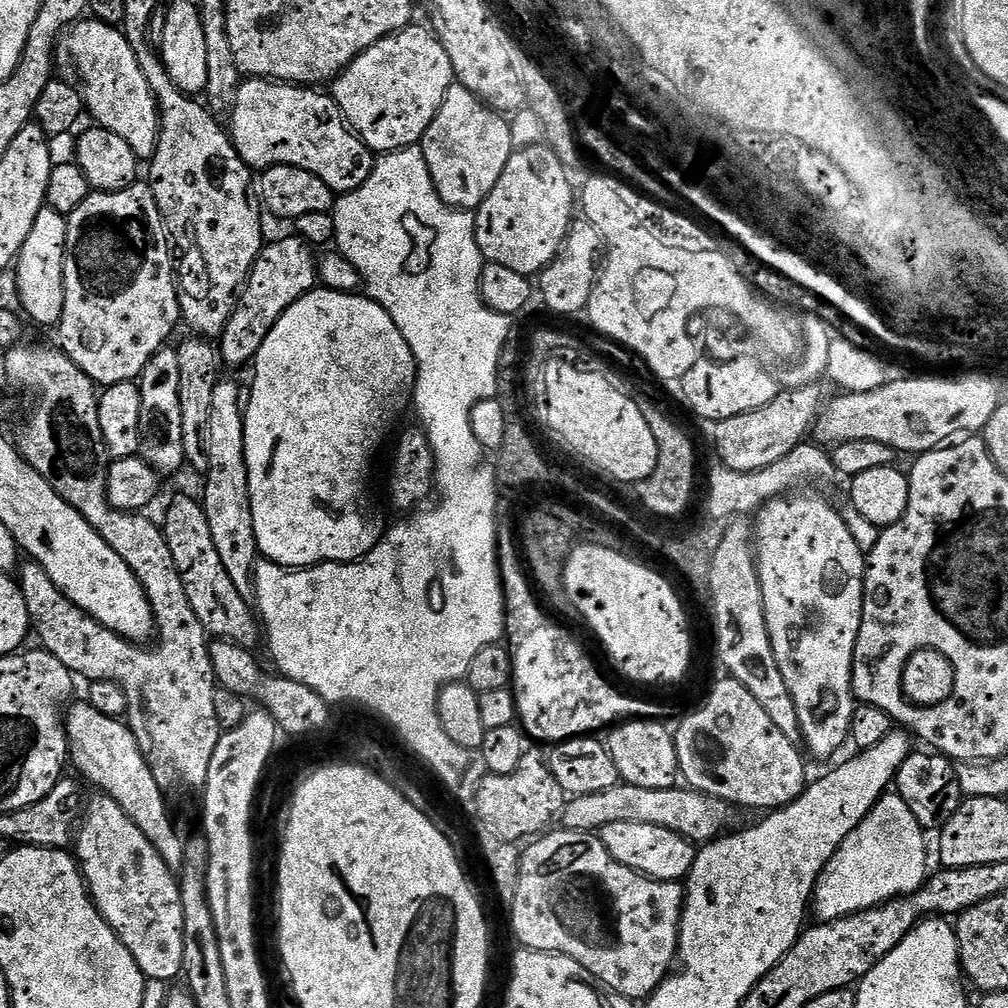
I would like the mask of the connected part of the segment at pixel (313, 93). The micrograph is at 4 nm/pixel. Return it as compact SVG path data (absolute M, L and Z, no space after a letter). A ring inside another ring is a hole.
M245 79L230 111L232 144L253 170L283 164L298 166L322 178L333 193L356 192L370 178L374 153L348 127L331 95L320 92L323 91L275 80Z

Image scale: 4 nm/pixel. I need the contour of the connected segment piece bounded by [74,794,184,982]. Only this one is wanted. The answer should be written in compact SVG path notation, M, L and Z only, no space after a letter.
M103 794L89 799L86 811L78 825L74 837L74 855L80 865L80 872L84 882L88 885L88 892L96 903L96 909L102 914L104 921L111 926L114 934L134 954L134 962L143 970L148 980L162 980L172 982L175 976L179 977L184 970L182 962L182 898L177 873L170 871L166 862L150 846L146 834L134 826L134 822L114 802L114 798Z

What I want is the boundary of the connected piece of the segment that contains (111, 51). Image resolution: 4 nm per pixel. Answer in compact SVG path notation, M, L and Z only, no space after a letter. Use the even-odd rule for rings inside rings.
M85 18L77 20L62 37L62 52L68 55L70 63L76 67L80 75L79 87L82 89L84 106L87 115L93 116L95 123L106 130L114 130L118 138L124 139L134 150L134 154L142 162L151 161L156 149L156 139L160 133L160 111L156 105L154 94L150 94L150 86L146 86L146 78L138 66L138 58L119 27L103 24L101 20Z

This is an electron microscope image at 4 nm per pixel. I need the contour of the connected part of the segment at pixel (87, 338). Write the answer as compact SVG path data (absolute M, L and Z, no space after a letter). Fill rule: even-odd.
M137 182L126 190L93 192L92 195L86 198L86 202L82 202L82 206L78 206L78 210L74 210L66 219L68 222L68 237L66 238L66 251L64 251L64 305L62 306L62 314L58 325L61 344L59 344L59 347L64 355L70 357L97 386L109 388L115 384L136 382L146 364L158 354L160 348L165 347L171 341L168 339L171 338L176 323L179 325L182 320L180 300L176 297L178 285L174 271L174 252L170 247L170 237L165 229L164 219L160 216L156 200L152 197L147 183Z

